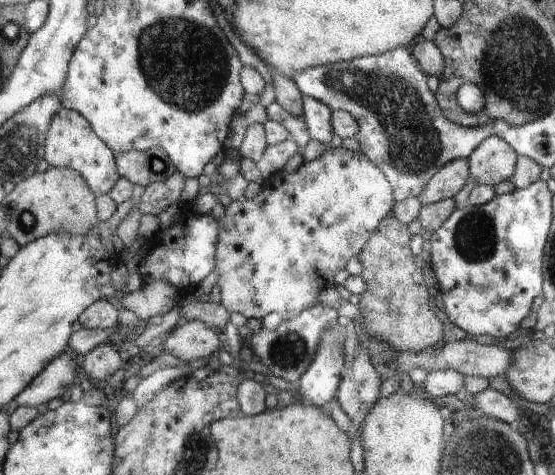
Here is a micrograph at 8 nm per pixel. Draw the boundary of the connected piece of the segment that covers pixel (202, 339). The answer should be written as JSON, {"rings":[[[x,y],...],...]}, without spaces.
{"rings":[[[200,320],[186,321],[177,330],[172,330],[171,334],[164,335],[163,337],[163,351],[186,363],[196,361],[197,358],[207,360],[209,354],[215,352],[217,348],[219,348],[217,334]]]}

